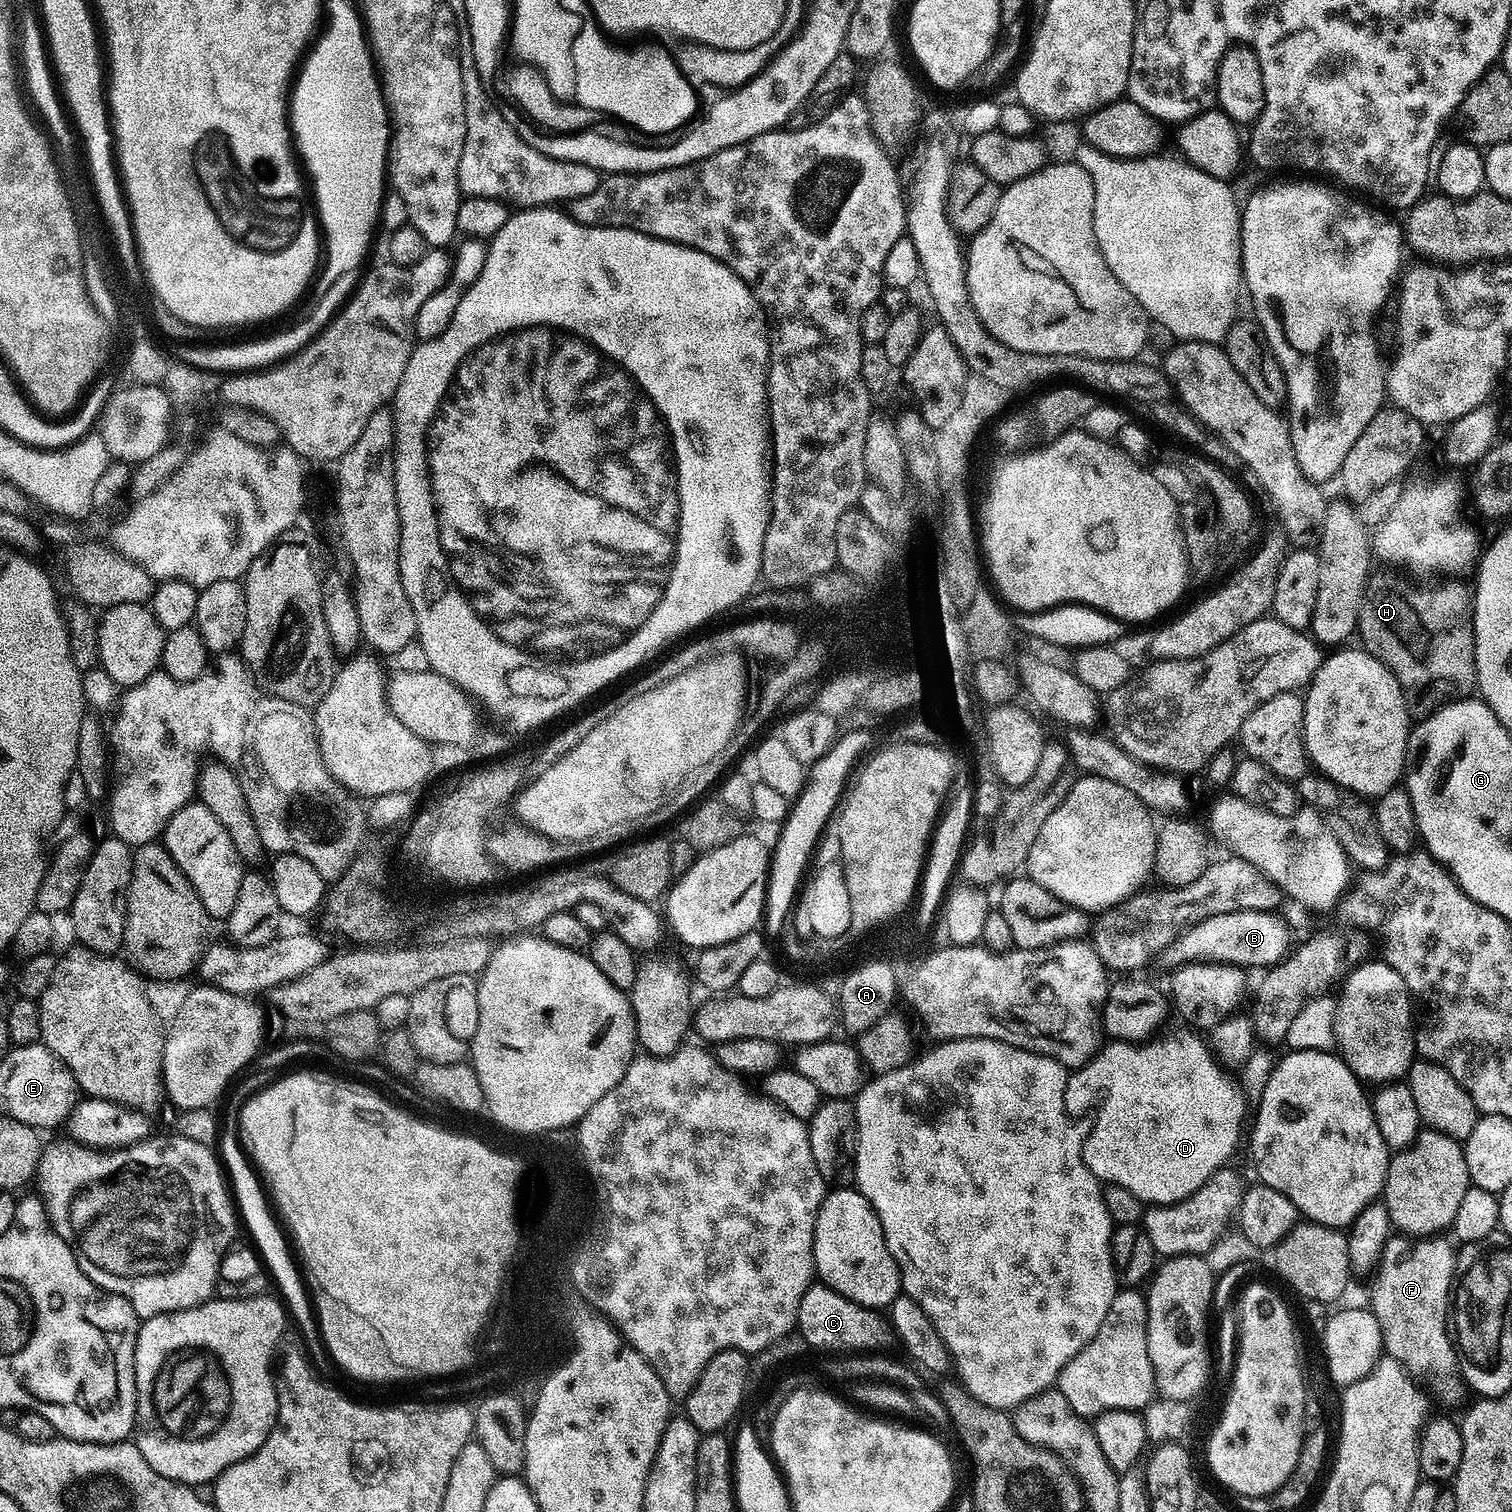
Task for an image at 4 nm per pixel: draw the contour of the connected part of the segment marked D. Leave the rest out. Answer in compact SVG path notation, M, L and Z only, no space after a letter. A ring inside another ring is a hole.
M1184 1031L1188 1032L1182 1033L1181 1036L1168 1036L1165 1040L1153 1038L1147 1042L1117 1040L1105 1043L1083 1068L1077 1068L1069 1075L1068 1085L1064 1091L1064 1105L1069 1114L1086 1111L1088 1100L1092 1100L1093 1106L1096 1107L1096 1121L1093 1122L1092 1129L1084 1136L1084 1164L1096 1175L1097 1180L1104 1184L1126 1186L1126 1190L1130 1190L1130 1194L1134 1194L1148 1206L1176 1204L1179 1200L1185 1200L1194 1190L1201 1188L1219 1168L1225 1167L1231 1161L1228 1159L1231 1158L1232 1150L1240 1138L1240 1126L1244 1122L1246 1101L1239 1092L1237 1081L1233 1077L1231 1080L1228 1077L1231 1075L1217 1064L1208 1050L1207 1043L1201 1037L1199 1040L1196 1037L1199 1035L1195 1031Z

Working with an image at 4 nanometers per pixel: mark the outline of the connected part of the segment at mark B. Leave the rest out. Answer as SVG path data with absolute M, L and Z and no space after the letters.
M1242 910L1218 914L1186 929L1177 940L1162 952L1162 959L1175 970L1185 964L1207 962L1210 964L1236 964L1245 970L1267 970L1280 963L1290 951L1288 928L1276 917L1275 911L1255 912Z

